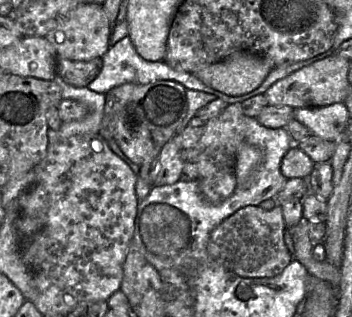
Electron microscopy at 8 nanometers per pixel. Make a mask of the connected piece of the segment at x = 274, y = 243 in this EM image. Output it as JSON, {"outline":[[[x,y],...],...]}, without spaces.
{"outline":[[[278,205],[266,211],[249,206],[235,212],[212,231],[199,264],[220,266],[245,278],[272,278],[290,264],[291,256],[284,239],[287,225]]]}

